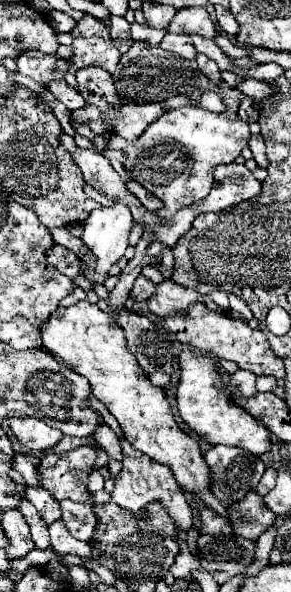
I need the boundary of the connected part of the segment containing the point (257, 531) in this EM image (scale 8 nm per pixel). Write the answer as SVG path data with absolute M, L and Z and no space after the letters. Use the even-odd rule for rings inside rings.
M252 491L240 503L230 507L230 523L234 535L242 535L246 539L256 541L272 523L274 513L264 505L264 499Z

